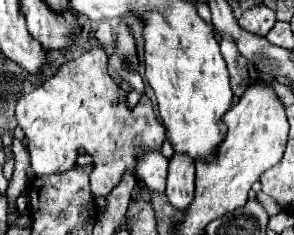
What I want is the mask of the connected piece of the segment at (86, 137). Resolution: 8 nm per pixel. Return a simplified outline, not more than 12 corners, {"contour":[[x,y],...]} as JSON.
{"contour":[[102,46],[16,104],[36,176],[92,156],[108,194],[166,130]]}

